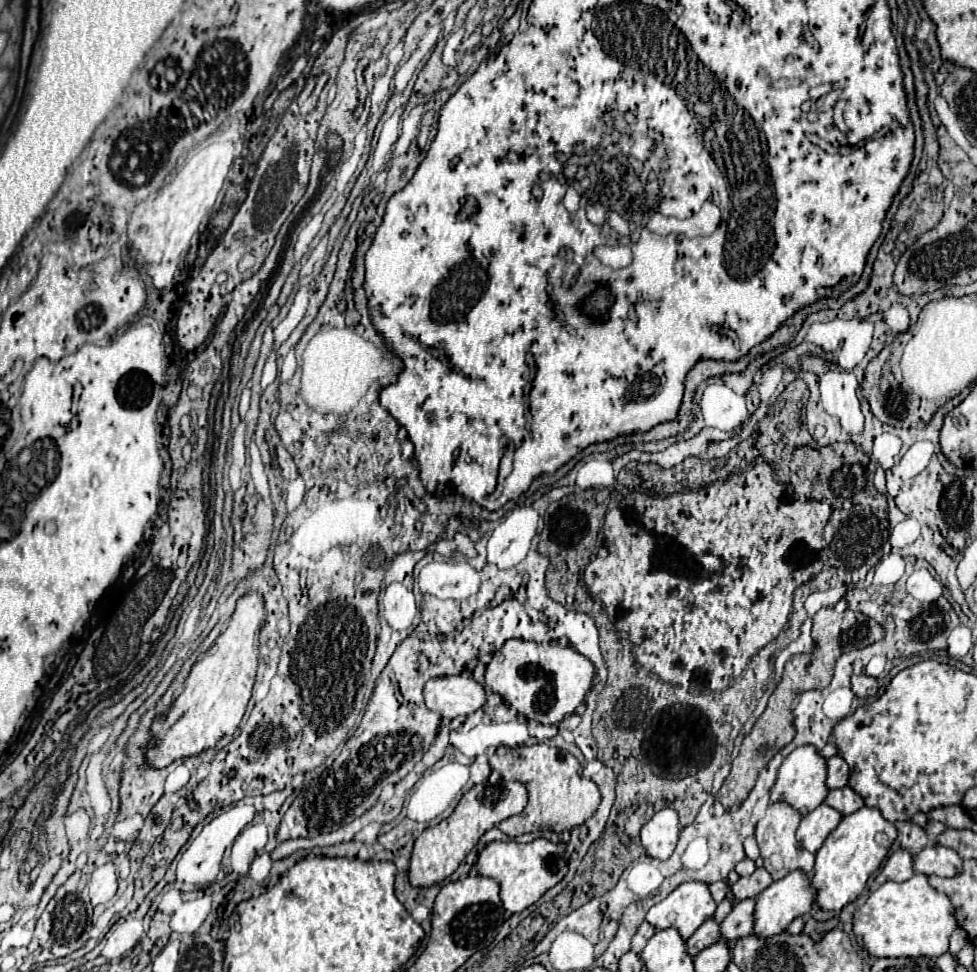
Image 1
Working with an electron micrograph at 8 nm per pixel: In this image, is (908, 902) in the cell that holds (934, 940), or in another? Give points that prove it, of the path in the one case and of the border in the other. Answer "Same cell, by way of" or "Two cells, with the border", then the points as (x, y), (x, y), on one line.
Same cell, by way of (922, 919)

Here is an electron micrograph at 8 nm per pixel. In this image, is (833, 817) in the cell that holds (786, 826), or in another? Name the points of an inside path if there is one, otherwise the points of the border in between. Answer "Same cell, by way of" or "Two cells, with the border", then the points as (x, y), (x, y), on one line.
Two cells, with the border (803, 818), (800, 821), (795, 836), (798, 843), (804, 849), (815, 854)

